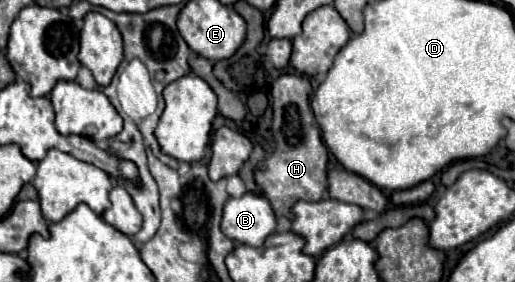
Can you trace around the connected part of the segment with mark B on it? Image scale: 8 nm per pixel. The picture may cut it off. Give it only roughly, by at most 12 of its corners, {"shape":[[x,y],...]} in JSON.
{"shape":[[246,192],[224,204],[222,232],[262,246],[276,232],[266,196]]}

